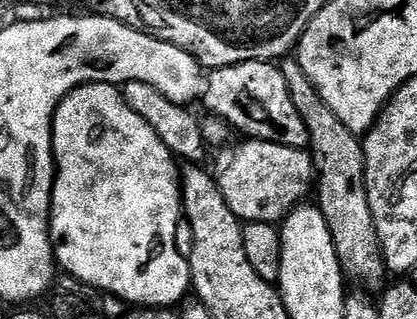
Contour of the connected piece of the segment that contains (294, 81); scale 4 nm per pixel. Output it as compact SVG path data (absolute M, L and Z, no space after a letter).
M285 57L278 68L286 80L290 100L294 100L294 108L298 108L308 129L308 146L314 174L318 179L314 186L314 198L316 194L315 201L322 216L326 216L340 269L343 270L345 279L365 282L369 291L379 291L385 285L384 249L380 246L378 232L374 228L374 216L370 212L370 200L366 196L364 147L361 139L352 134L350 128L346 128L346 124L338 120L338 116L334 116L330 104L322 100L295 57Z

